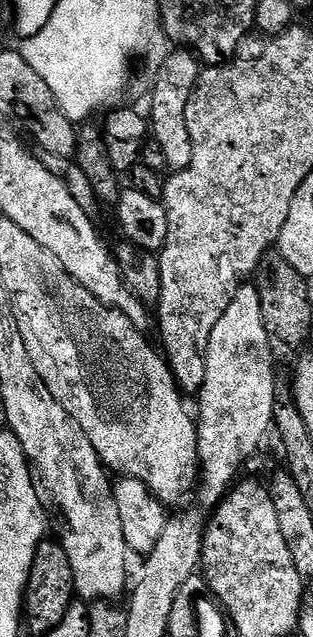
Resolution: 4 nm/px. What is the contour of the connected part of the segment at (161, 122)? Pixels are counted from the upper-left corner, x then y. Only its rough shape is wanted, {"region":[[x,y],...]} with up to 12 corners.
{"region":[[176,49],[159,64],[146,110],[168,171],[186,169],[194,141],[186,105],[202,64]]}

